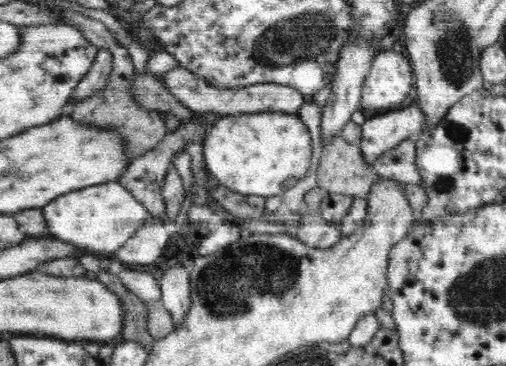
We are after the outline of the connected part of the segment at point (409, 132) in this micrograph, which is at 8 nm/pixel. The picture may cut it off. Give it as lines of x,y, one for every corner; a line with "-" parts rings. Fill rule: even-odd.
413,97
412,102
398,110
370,117
361,125
360,148
366,163
371,166
389,148
397,147
405,138
415,138
422,131
426,117

